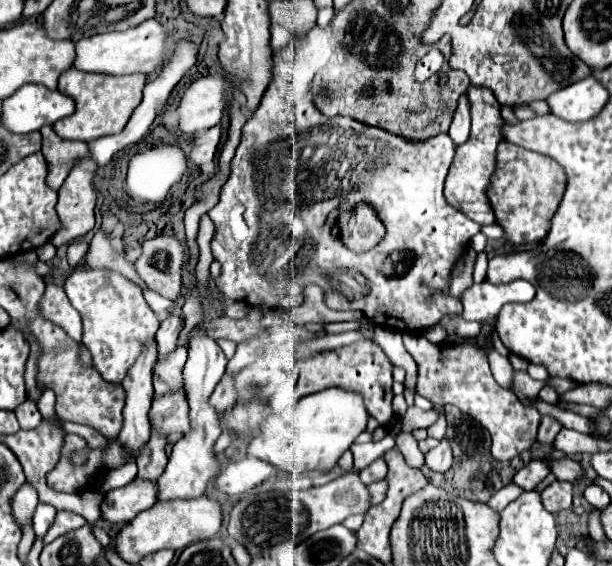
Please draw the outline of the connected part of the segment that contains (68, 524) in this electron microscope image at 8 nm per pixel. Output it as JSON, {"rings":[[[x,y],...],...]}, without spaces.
{"rings":[[[58,512],[52,528],[48,530],[48,534],[46,534],[46,538],[44,538],[42,542],[44,542],[44,546],[46,546],[48,542],[54,542],[56,538],[60,538],[60,534],[66,534],[68,530],[76,530],[76,528],[80,528],[80,526],[84,526],[84,524],[86,524],[86,520],[84,520],[82,516],[78,516],[78,514]]]}

